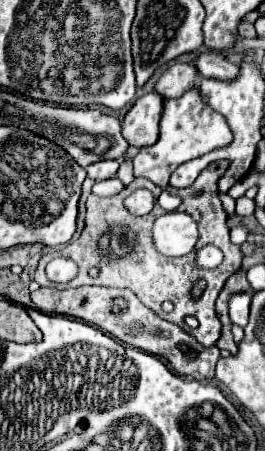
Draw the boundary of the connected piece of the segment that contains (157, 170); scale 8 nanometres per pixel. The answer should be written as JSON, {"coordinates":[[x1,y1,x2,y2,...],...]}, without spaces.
{"coordinates":[[192,88,180,98,164,100,164,112,160,118,160,138,156,144,148,148,140,148,134,158,134,176,142,176,158,184,160,188,168,186,170,174,184,162,194,160,202,154,208,154,216,148,228,146,232,142,232,130,226,118,214,112,208,104,204,104,200,90]]}

